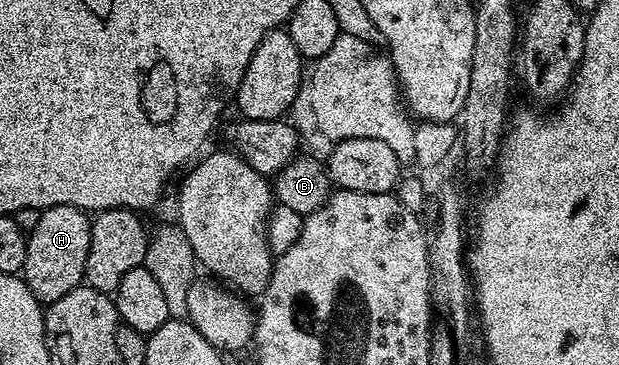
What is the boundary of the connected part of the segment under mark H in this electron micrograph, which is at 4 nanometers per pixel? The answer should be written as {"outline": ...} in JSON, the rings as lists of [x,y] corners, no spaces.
{"outline":[[[56,205],[41,210],[35,231],[27,235],[27,259],[23,280],[42,306],[48,307],[53,302],[63,299],[67,291],[84,282],[90,243],[91,217],[86,210],[70,205]]]}

